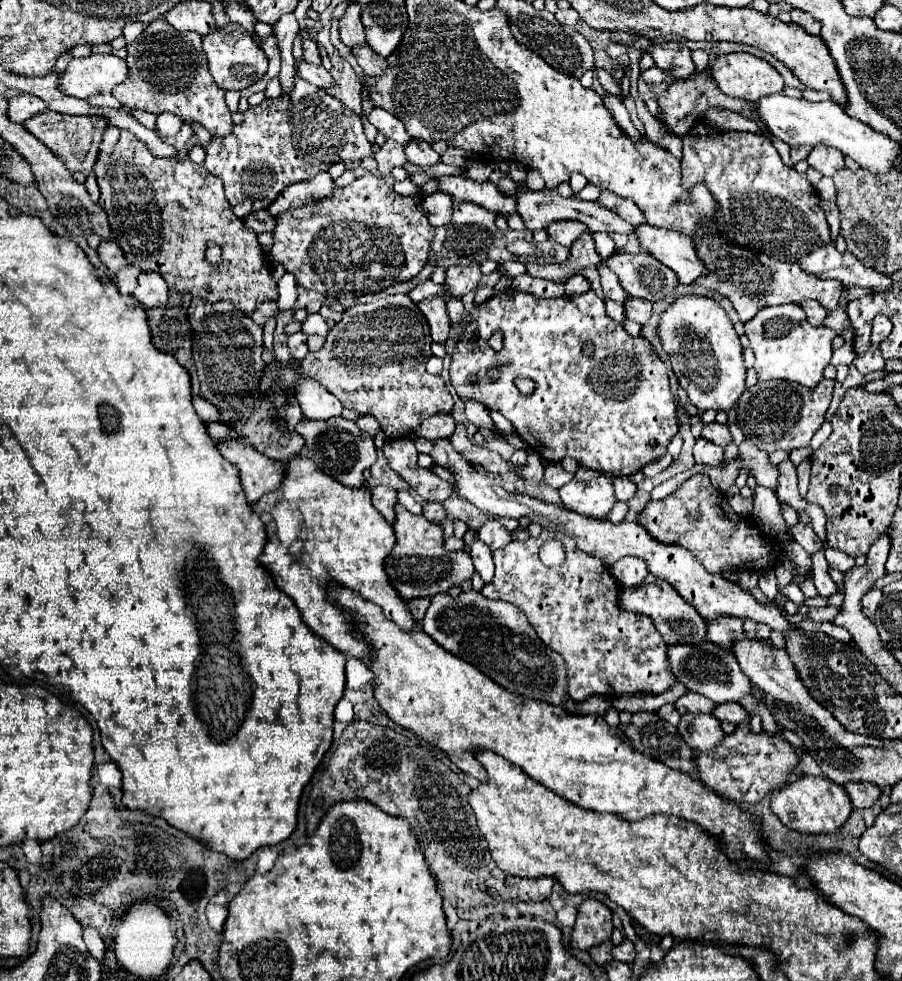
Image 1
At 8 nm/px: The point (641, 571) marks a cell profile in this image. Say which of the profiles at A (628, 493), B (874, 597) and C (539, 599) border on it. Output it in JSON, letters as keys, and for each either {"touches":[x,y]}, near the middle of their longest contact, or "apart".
{"A":"apart","B":"apart","C":{"touches":[614,576]}}

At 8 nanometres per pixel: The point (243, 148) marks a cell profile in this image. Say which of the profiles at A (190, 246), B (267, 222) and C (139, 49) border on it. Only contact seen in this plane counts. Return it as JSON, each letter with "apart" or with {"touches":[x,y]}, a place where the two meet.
{"A":{"touches":[224,191]},"B":{"touches":[256,212]},"C":{"touches":[225,135]}}

